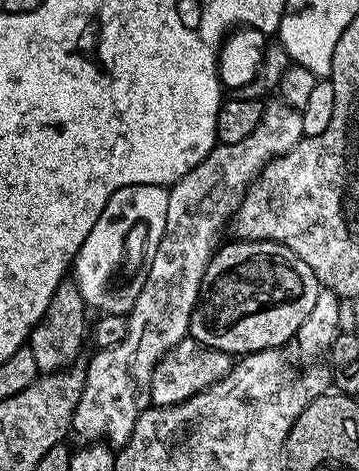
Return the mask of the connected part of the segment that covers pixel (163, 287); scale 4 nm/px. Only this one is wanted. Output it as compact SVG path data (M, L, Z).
M281 100L270 101L265 103L260 124L256 124L256 132L252 132L252 136L240 140L240 144L215 145L214 150L208 152L204 161L196 164L196 168L192 168L192 172L188 172L179 182L169 187L168 216L161 225L162 236L157 239L155 246L158 247L150 258L146 279L143 280L142 287L134 298L134 306L132 302L129 307L126 335L120 339L117 346L98 350L95 358L90 363L85 363L84 388L70 425L73 437L78 437L79 443L98 444L105 440L114 448L125 446L126 441L132 436L132 428L136 428L136 420L151 405L150 381L156 364L190 333L190 317L198 303L198 296L202 293L202 277L220 245L218 233L227 229L246 191L262 170L281 154L287 154L297 142L302 141L304 137L302 111Z

